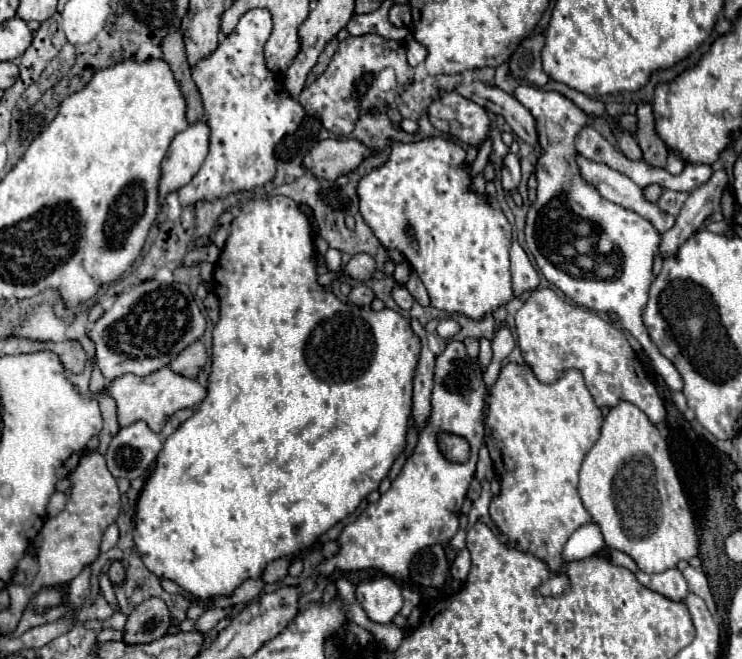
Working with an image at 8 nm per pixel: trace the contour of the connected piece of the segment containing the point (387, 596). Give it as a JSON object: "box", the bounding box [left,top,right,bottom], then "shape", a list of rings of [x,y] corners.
{"box":[355,576,403,624],"shape":[[[389,576],[361,582],[355,594],[357,594],[357,602],[363,606],[369,620],[377,624],[389,624],[403,606],[401,588]]]}

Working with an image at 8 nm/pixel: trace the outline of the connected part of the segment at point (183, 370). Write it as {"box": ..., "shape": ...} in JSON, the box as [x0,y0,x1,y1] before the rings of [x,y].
{"box":[169,342,207,378],"shape":[[[193,342],[191,346],[187,346],[187,350],[183,350],[183,354],[179,354],[179,358],[173,358],[169,362],[169,368],[175,370],[177,374],[183,374],[185,378],[197,378],[205,362],[207,362],[205,346],[201,342]]]}

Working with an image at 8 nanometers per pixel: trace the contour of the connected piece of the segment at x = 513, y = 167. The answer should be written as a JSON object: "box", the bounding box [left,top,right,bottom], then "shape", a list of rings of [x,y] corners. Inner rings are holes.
{"box":[501,154,521,192],"shape":[[[507,154],[503,160],[503,168],[501,168],[501,184],[505,192],[513,192],[517,190],[521,182],[521,168],[519,168],[519,158],[517,154]]]}

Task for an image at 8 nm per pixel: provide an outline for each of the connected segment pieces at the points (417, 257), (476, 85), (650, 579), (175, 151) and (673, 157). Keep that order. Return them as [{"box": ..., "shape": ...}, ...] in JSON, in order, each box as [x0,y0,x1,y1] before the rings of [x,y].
[{"box":[357,136,513,318],"shape":[[[427,136],[407,144],[393,142],[389,160],[359,180],[357,196],[361,216],[379,242],[387,250],[397,248],[403,252],[419,272],[419,278],[429,292],[431,306],[445,312],[459,312],[469,318],[483,318],[487,312],[497,310],[513,298],[509,270],[511,224],[495,198],[479,194],[473,188],[471,166],[465,164],[465,158],[467,154],[457,140]]]},{"box":[457,80,539,150],"shape":[[[477,80],[471,84],[459,84],[457,92],[495,114],[501,114],[523,142],[539,150],[539,132],[535,130],[535,118],[531,118],[531,112],[513,94]]]},{"box":[637,568,687,600],"shape":[[[677,568],[659,572],[659,574],[647,574],[647,572],[637,570],[637,580],[643,586],[647,586],[671,600],[685,600],[685,596],[687,596],[687,582],[685,582],[681,570],[677,570]]]},{"box":[159,122,211,200],"shape":[[[195,122],[187,130],[175,134],[161,166],[163,170],[159,182],[161,200],[165,200],[169,192],[185,186],[197,174],[197,170],[207,158],[209,136],[211,130],[207,130],[207,122]]]},{"box":[665,152,685,174],"shape":[[[671,152],[669,158],[667,158],[667,166],[665,166],[665,170],[667,170],[669,174],[681,174],[683,166],[685,166],[685,162],[683,162],[675,152]]]}]

